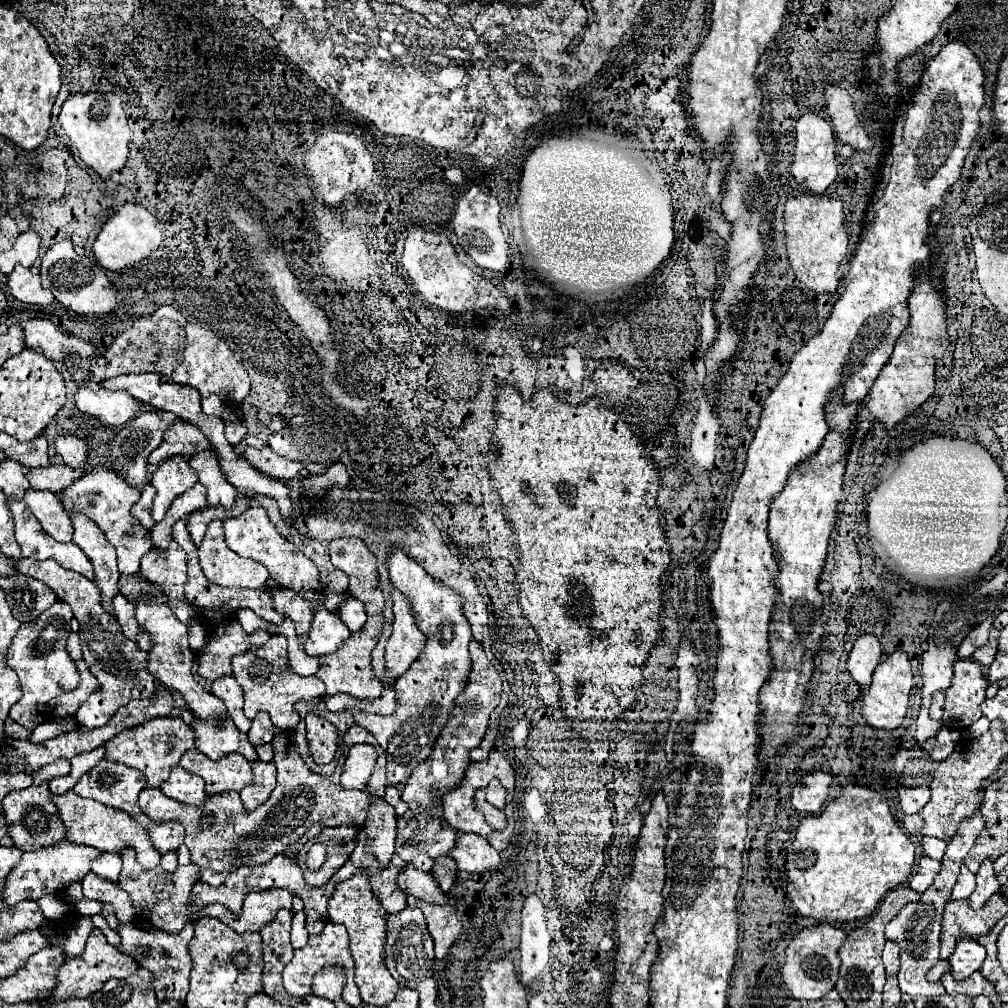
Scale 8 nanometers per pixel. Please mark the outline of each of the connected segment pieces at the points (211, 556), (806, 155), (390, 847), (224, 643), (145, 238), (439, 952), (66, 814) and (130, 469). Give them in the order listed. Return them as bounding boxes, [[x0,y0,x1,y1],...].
[[200,521,268,589],[792,113,836,193],[364,799,396,869],[198,619,250,681],[94,203,164,271],[408,897,462,959],[52,791,161,869],[110,411,170,487]]

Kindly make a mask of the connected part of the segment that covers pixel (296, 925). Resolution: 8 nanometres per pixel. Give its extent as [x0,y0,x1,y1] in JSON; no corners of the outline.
[290,911,308,949]

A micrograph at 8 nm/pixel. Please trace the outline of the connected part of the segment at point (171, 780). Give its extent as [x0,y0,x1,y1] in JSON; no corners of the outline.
[160,765,206,805]

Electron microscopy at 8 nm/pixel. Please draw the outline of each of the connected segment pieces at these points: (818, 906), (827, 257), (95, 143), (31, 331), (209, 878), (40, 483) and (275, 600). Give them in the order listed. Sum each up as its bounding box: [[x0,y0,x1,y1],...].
[[786,785,914,921],[784,193,848,293],[60,93,130,179],[22,319,96,361],[200,867,230,887],[26,467,85,493],[271,588,314,645]]

